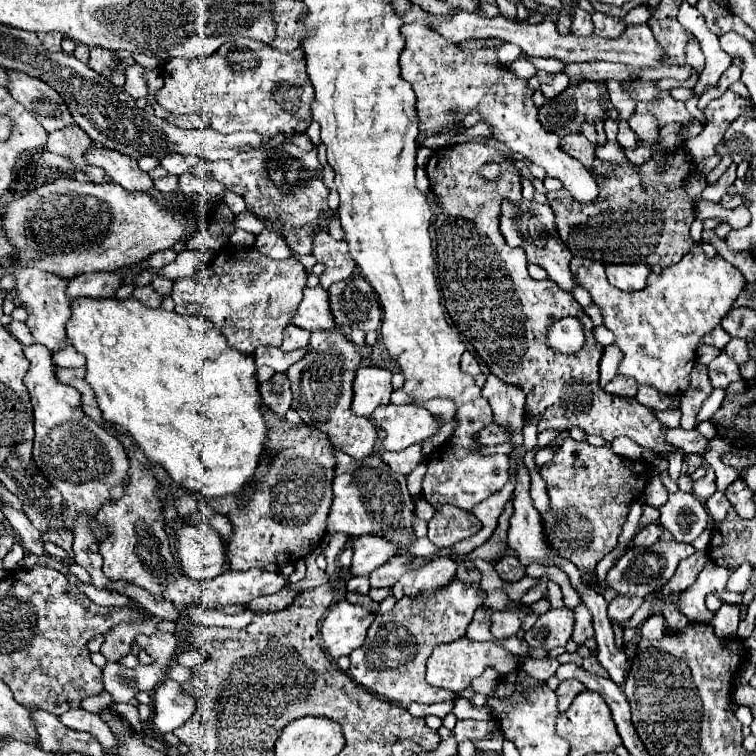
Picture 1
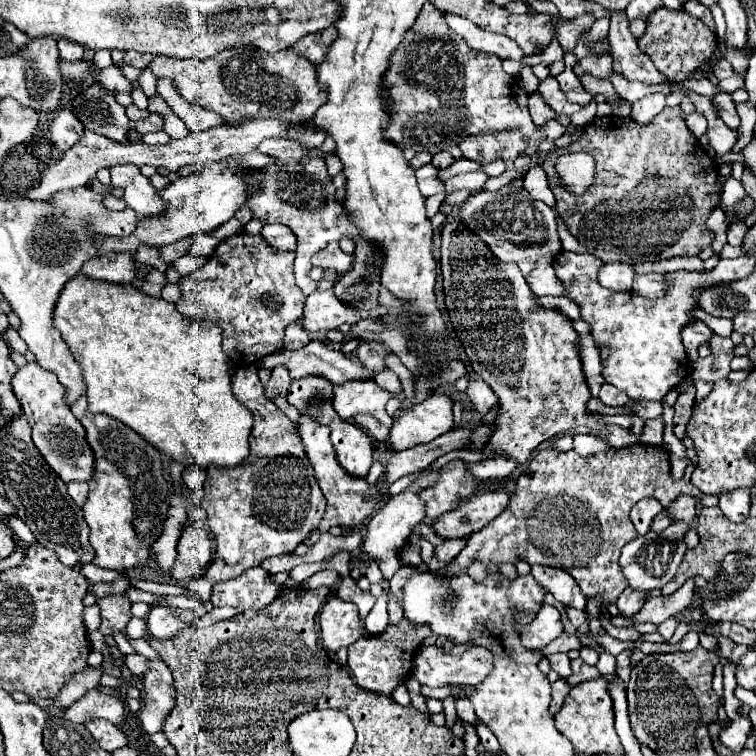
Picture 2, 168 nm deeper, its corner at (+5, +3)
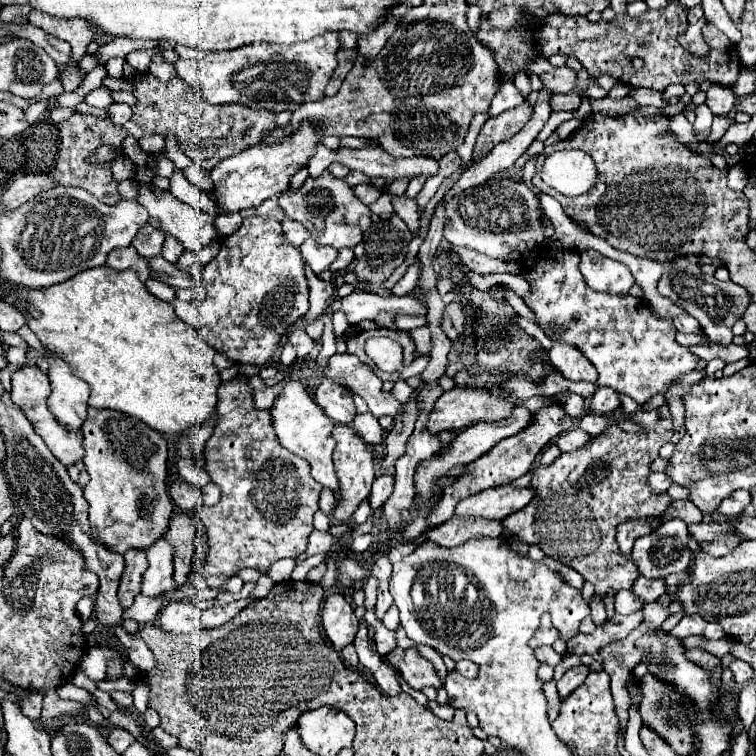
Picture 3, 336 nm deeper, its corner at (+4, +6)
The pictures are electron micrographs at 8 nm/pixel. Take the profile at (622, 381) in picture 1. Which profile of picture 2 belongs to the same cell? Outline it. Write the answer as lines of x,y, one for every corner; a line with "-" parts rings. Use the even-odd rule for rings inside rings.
603,384
601,386
601,392
599,392
599,400
607,406
623,406
629,402
629,396
627,394
621,394
621,390
617,390
615,386
609,386
609,384

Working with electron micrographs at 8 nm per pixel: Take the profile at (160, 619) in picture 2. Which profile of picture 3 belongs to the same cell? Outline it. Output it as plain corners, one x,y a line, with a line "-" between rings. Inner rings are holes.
184,601
168,603
166,607
162,607
158,615
158,623
164,631
170,633
190,633
202,627
200,611
196,609
196,605

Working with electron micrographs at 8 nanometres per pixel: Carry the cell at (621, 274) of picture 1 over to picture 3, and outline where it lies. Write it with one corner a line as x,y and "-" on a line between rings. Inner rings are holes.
582,251
580,271
586,277
586,283
594,291
606,291
612,295
626,295
634,285
630,269
614,259
600,255
598,251

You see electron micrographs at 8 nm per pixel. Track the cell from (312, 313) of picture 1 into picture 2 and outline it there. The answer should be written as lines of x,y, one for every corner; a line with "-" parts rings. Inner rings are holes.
331,290
309,294
305,298
305,310
303,310
303,322
301,326
307,332
329,332
329,330
339,330
343,324
355,324
361,318
373,318
373,316
383,316
387,314
387,308
379,306
371,312
353,312
347,306
343,306

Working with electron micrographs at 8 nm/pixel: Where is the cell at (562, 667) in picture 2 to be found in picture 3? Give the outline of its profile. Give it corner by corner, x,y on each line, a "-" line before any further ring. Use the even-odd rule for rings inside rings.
538,647
534,649
534,655
540,663
548,663
550,667
556,667
562,661
562,655
558,655
552,647

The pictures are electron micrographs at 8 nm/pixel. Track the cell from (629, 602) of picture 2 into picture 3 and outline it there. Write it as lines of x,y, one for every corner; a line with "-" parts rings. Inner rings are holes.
638,577
638,581
632,587
632,593
638,595
646,603
656,601
664,593
664,581
662,579
642,579
642,577

